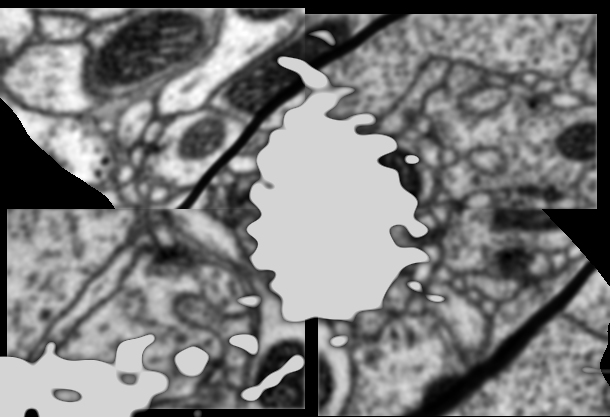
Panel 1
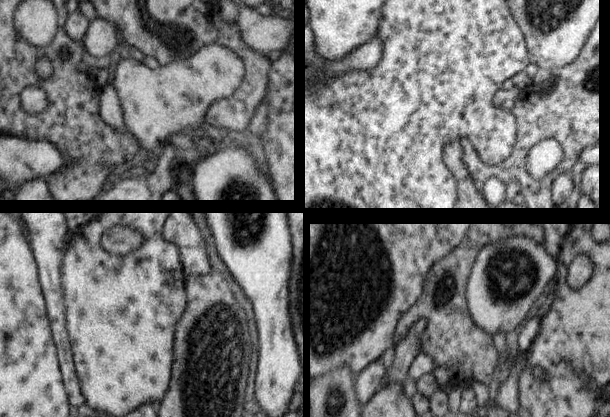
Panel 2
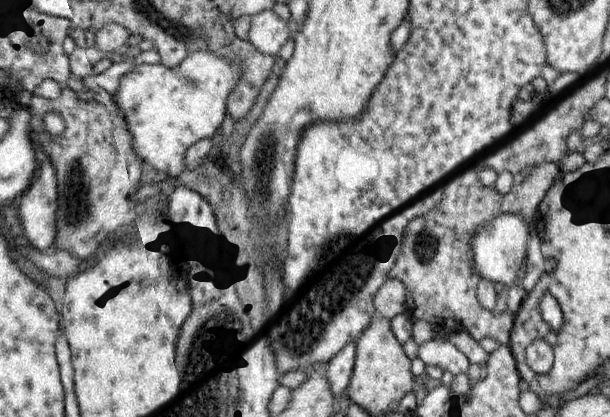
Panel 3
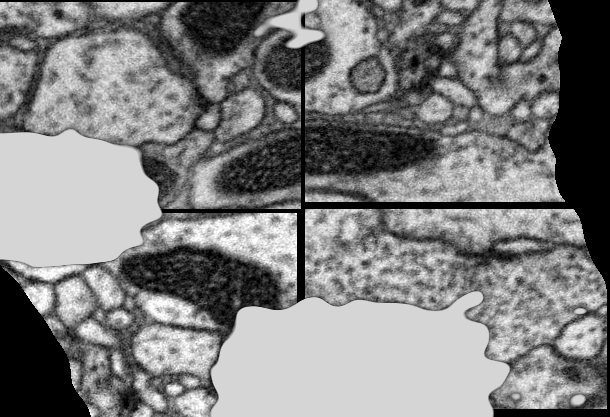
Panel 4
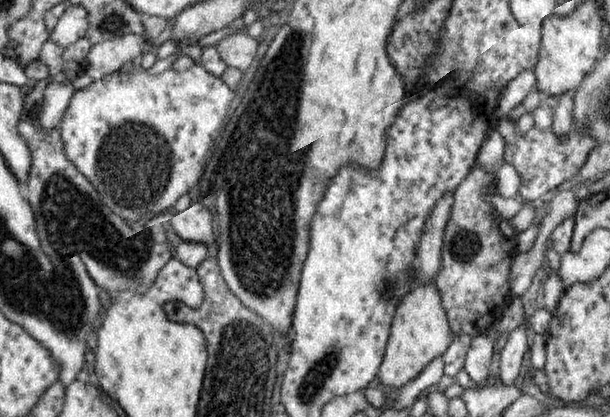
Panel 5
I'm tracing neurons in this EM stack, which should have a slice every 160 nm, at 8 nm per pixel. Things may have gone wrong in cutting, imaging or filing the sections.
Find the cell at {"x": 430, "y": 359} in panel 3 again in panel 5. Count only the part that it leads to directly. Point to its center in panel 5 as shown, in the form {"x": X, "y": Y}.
{"x": 476, "y": 362}

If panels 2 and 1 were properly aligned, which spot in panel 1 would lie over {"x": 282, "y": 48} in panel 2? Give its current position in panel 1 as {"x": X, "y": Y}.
{"x": 435, "y": 317}

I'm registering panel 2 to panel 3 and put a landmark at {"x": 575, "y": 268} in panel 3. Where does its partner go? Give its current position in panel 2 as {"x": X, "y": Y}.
{"x": 589, "y": 303}

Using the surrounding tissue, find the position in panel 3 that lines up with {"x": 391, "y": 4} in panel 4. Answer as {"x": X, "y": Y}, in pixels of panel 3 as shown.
{"x": 127, "y": 38}

